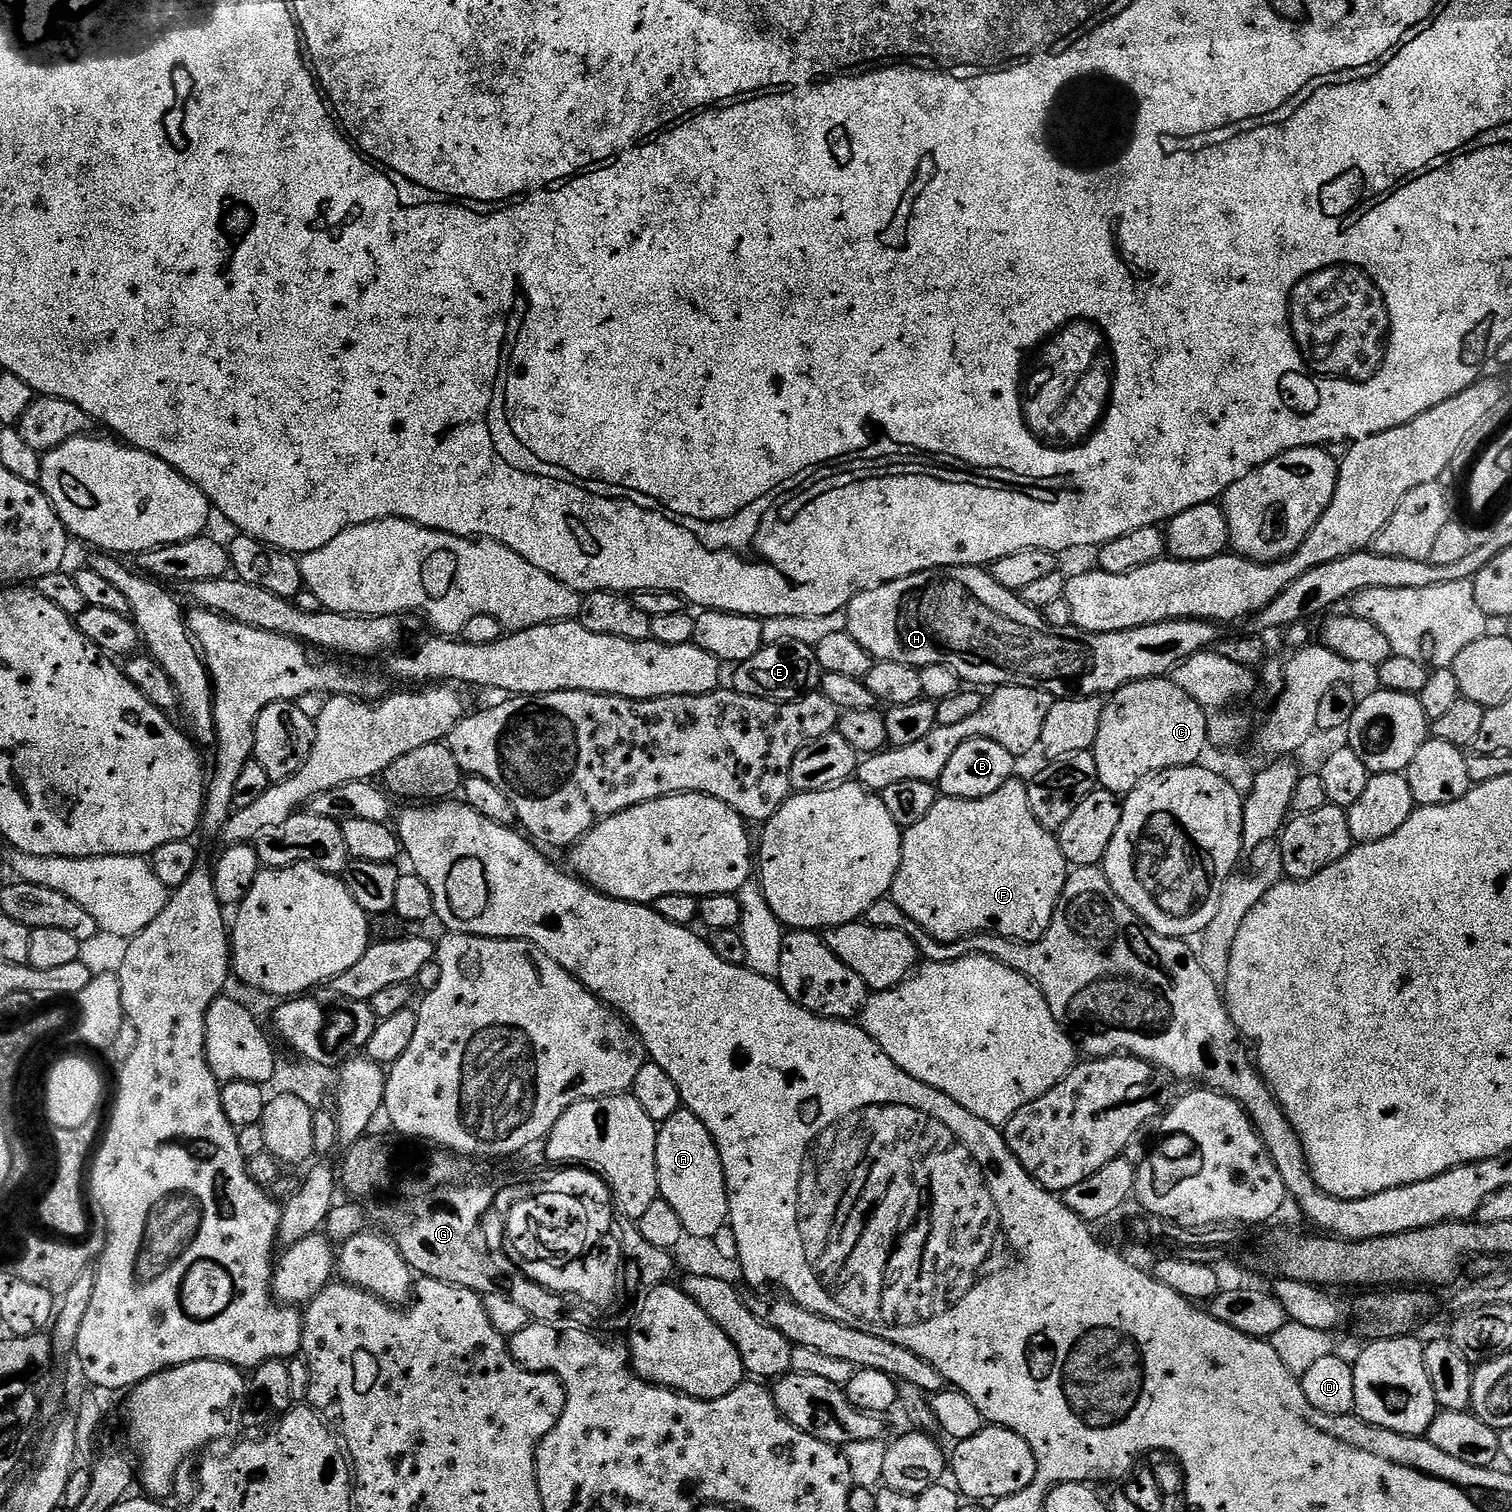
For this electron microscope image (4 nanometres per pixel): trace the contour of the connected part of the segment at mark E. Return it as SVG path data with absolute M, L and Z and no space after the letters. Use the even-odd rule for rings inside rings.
M786 642L785 644L765 644L746 663L735 665L731 687L743 694L759 700L787 702L799 700L801 696L817 691L820 687L821 670L816 657L816 649L811 644Z

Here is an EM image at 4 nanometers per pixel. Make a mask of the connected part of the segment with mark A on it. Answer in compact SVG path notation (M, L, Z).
M681 1110L663 1121L656 1134L656 1169L658 1170L659 1199L670 1202L682 1222L685 1233L697 1238L719 1237L728 1224L728 1187L724 1181L724 1167L710 1130L693 1112Z

